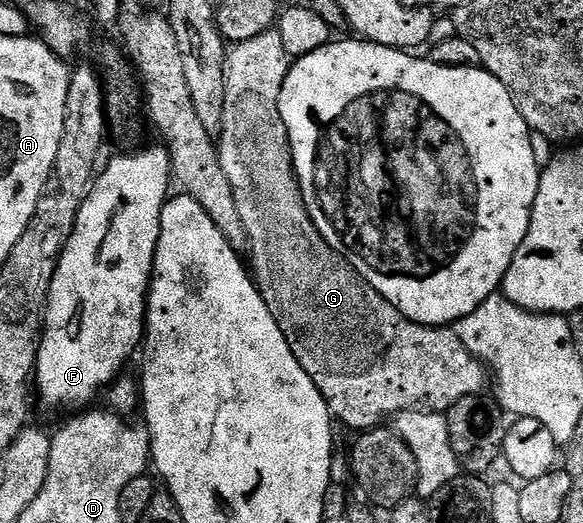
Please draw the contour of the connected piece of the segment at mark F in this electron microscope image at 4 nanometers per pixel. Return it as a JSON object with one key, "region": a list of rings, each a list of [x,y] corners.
{"region":[[[163,145],[156,146],[153,150],[146,150],[142,154],[124,154],[112,163],[105,165],[99,171],[96,182],[92,186],[90,196],[82,204],[78,212],[76,227],[70,241],[61,254],[61,262],[55,272],[55,280],[49,298],[48,312],[45,315],[44,336],[40,342],[39,360],[36,362],[36,385],[38,398],[48,406],[61,406],[70,412],[79,411],[93,405],[96,397],[103,395],[117,378],[125,373],[124,365],[132,358],[132,353],[141,349],[146,337],[146,311],[148,309],[148,288],[152,284],[152,265],[156,263],[156,250],[160,246],[160,221],[164,212],[164,203],[170,197],[168,181],[173,181],[172,154]]]}

